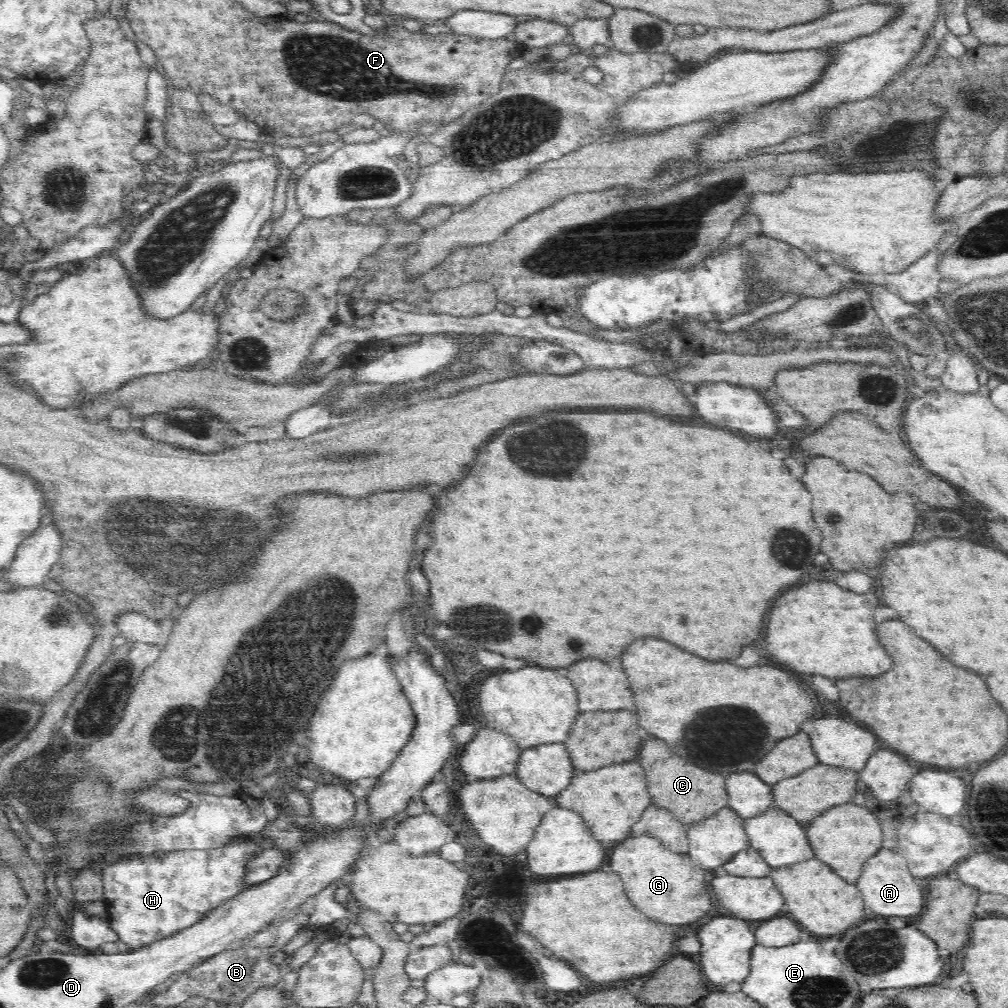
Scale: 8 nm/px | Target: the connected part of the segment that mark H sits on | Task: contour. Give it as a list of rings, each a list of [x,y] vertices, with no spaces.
[[[244,838],[210,850],[132,856],[104,867],[101,874],[108,908],[106,920],[131,950],[172,937],[180,930],[195,926],[212,910],[250,888],[245,882],[246,866],[260,852],[261,848],[251,839]]]

